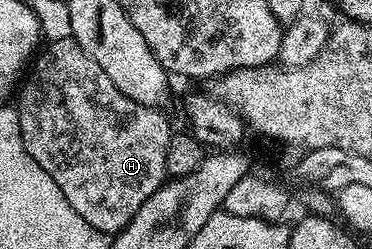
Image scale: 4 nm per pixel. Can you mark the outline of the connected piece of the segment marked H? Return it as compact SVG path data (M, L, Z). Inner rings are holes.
M57 38L50 40L46 46L34 56L31 72L29 67L27 80L26 75L22 80L23 88L22 83L18 88L21 141L29 157L33 157L33 161L37 161L37 165L41 165L41 169L57 181L57 189L65 193L77 214L85 217L85 221L98 231L118 233L168 178L165 153L169 149L173 128L160 108L146 107L121 93L121 89L109 81L105 69L101 69L101 65L97 65L85 49L81 49L76 39Z

